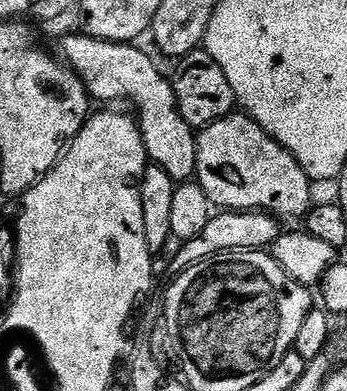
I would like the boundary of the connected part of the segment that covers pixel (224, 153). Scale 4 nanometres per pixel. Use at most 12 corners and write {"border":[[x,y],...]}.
{"border":[[241,111],[197,133],[195,180],[221,211],[301,219],[300,163]]}

